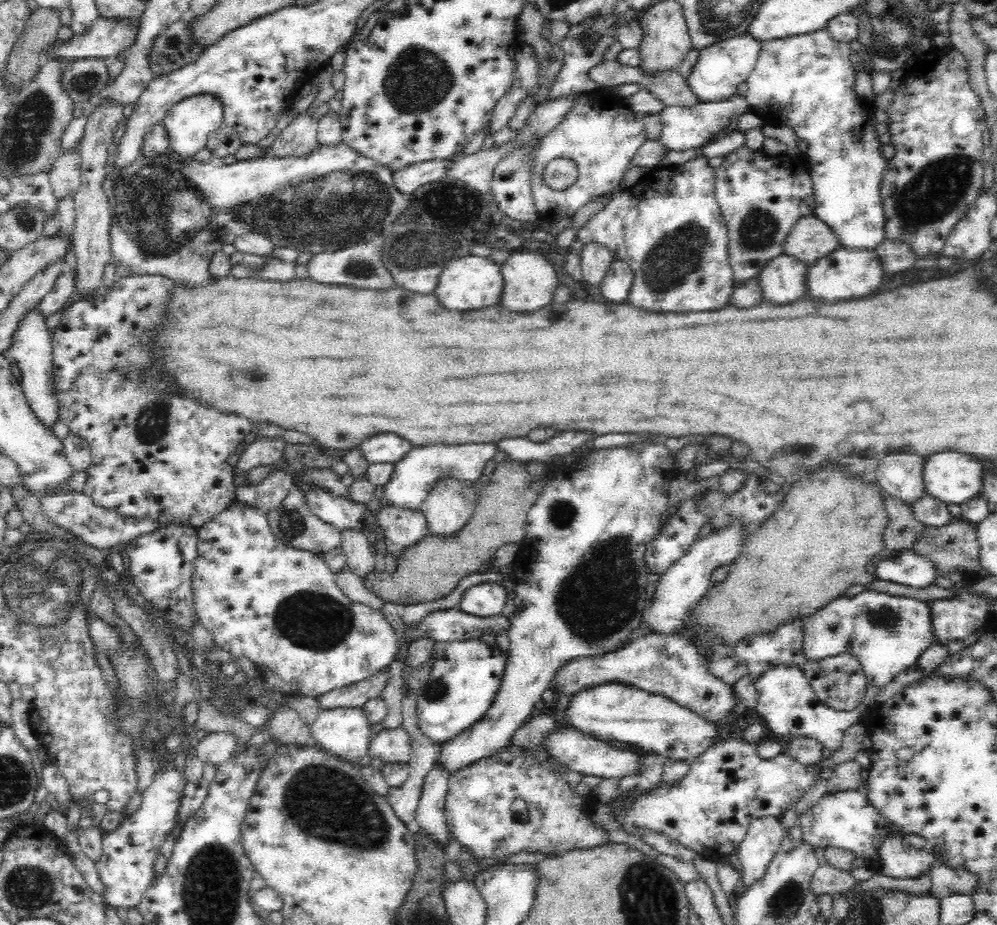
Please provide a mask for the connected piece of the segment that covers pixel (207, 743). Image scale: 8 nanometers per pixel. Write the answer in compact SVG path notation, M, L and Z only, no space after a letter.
M218 731L208 733L197 744L196 757L203 763L218 766L226 762L238 748L238 738L234 732Z

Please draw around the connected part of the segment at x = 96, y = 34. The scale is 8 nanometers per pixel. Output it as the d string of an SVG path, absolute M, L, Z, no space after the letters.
M99 17L83 34L74 35L68 42L48 50L47 55L60 56L63 60L67 60L67 63L88 57L116 58L120 53L129 52L135 46L140 28L141 20L138 20L137 24L131 18L110 19Z

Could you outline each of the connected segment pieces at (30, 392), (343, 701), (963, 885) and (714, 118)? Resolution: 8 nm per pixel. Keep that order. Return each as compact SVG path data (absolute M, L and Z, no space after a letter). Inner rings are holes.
M36 309L26 314L26 318L20 322L18 330L14 332L12 344L10 344L10 355L14 357L14 362L18 365L22 380L22 390L28 399L28 404L32 410L36 411L36 416L47 427L58 419L57 400L55 395L55 386L53 385L53 366L52 366L52 335L49 334L45 324L46 319L40 316Z
M388 669L382 674L376 674L354 685L340 687L326 694L315 697L319 709L332 710L332 708L360 708L369 700L380 696L384 686L388 684Z
M940 865L932 866L930 870L931 888L928 894L939 899L953 894L972 895L980 885L980 873L964 867L954 868Z
M738 95L719 101L698 102L691 107L666 106L660 110L662 124L660 140L668 151L688 151L701 148L708 144L716 134L728 128L735 118L738 119L749 111L752 111L752 108L745 97Z

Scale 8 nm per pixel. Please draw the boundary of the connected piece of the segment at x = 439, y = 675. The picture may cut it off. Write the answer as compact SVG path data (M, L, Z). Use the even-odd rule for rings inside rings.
M482 637L434 641L429 654L429 677L423 686L417 688L416 712L420 732L430 741L443 743L458 736L463 730L480 722L488 712L502 684L508 654L498 646L488 646Z

